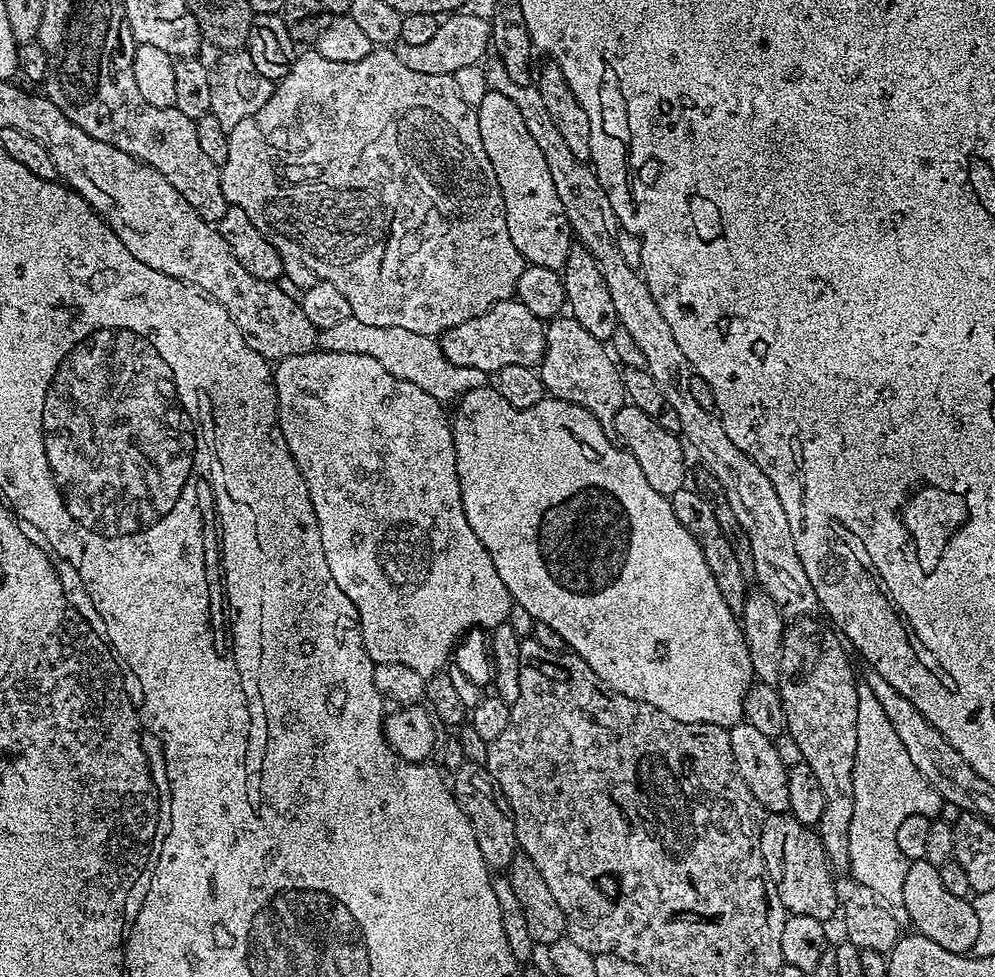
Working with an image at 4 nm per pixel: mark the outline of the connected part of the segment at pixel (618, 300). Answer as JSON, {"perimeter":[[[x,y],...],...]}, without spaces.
{"perimeter":[[[492,62],[487,65],[488,86],[491,91],[498,94],[506,94],[514,106],[518,106],[518,111],[522,113],[522,118],[526,122],[526,130],[530,130],[530,138],[542,150],[542,158],[546,158],[546,166],[550,170],[550,178],[554,182],[554,190],[558,190],[558,199],[562,202],[562,210],[566,210],[566,218],[572,227],[572,235],[583,248],[588,248],[590,254],[594,254],[594,262],[598,262],[598,270],[602,270],[602,278],[606,278],[606,290],[610,290],[610,298],[614,301],[614,310],[618,310],[620,328],[632,335],[634,342],[638,342],[638,347],[642,350],[642,355],[646,358],[646,371],[658,382],[658,386],[664,395],[665,404],[669,404],[678,414],[679,435],[686,441],[687,447],[696,451],[696,456],[701,460],[703,471],[714,474],[718,482],[722,482],[722,490],[726,494],[726,502],[734,509],[734,514],[738,517],[738,523],[742,525],[742,530],[750,538],[750,551],[754,553],[754,580],[758,582],[759,591],[764,592],[770,598],[774,598],[774,606],[786,618],[799,618],[801,616],[811,616],[817,611],[816,595],[814,586],[810,586],[810,577],[806,574],[802,566],[802,558],[798,558],[798,550],[794,550],[794,534],[790,534],[790,522],[786,518],[786,510],[782,510],[782,501],[778,498],[778,490],[774,490],[774,482],[766,478],[763,470],[756,465],[753,460],[734,442],[730,442],[730,437],[726,435],[726,426],[722,426],[719,415],[713,409],[701,406],[694,399],[694,394],[690,394],[688,385],[688,359],[686,354],[678,347],[678,342],[674,342],[674,333],[670,331],[670,326],[666,323],[666,318],[662,318],[662,310],[658,310],[658,302],[650,294],[646,286],[643,275],[637,269],[622,258],[622,250],[618,250],[618,221],[614,214],[614,206],[610,206],[610,198],[602,186],[602,182],[596,177],[595,171],[587,163],[574,158],[573,151],[566,146],[565,139],[561,137],[561,132],[554,126],[553,119],[550,118],[549,111],[546,110],[545,100],[540,95],[539,90],[532,84],[519,84],[510,79],[510,74],[498,63]]]}

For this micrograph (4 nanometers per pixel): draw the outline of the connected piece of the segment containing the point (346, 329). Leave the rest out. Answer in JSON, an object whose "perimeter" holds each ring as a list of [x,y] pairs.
{"perimeter":[[[351,316],[335,326],[321,329],[317,333],[317,347],[324,352],[368,354],[377,359],[390,374],[422,387],[431,397],[441,402],[459,399],[470,390],[485,387],[488,374],[474,367],[455,366],[442,353],[439,339],[415,334],[412,330],[398,326],[367,325]]]}

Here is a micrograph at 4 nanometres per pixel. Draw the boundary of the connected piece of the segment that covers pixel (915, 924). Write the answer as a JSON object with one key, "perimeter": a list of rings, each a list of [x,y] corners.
{"perimeter":[[[925,859],[911,861],[909,869],[906,870],[902,895],[905,898],[910,925],[919,935],[938,942],[942,950],[968,954],[975,949],[978,942],[976,905],[971,899],[950,894],[950,890],[942,886],[940,869],[937,865]]]}

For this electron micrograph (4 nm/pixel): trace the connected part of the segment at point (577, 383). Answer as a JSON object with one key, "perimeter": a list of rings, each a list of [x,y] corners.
{"perimeter":[[[561,314],[555,320],[547,321],[544,333],[546,350],[538,371],[545,393],[553,400],[582,406],[582,410],[594,414],[594,418],[604,429],[614,429],[614,418],[618,418],[618,410],[624,408],[626,397],[621,369],[605,341],[594,338],[594,334],[588,333],[583,326],[578,326],[578,322],[568,314]]]}

